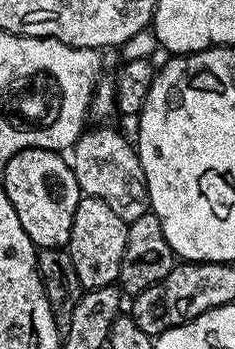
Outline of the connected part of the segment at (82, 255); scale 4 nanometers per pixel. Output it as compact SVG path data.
M85 195L79 199L76 215L72 219L68 252L76 267L76 279L80 279L83 290L99 289L117 282L126 246L127 224L127 221L120 219L120 215L116 215L116 211L112 211L112 207L108 207L108 203L104 203L104 199Z

